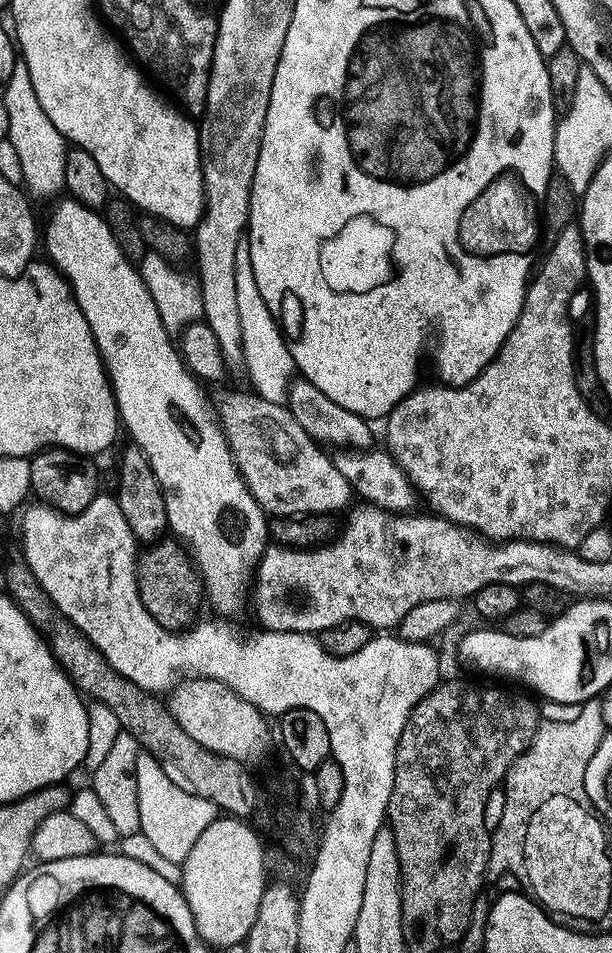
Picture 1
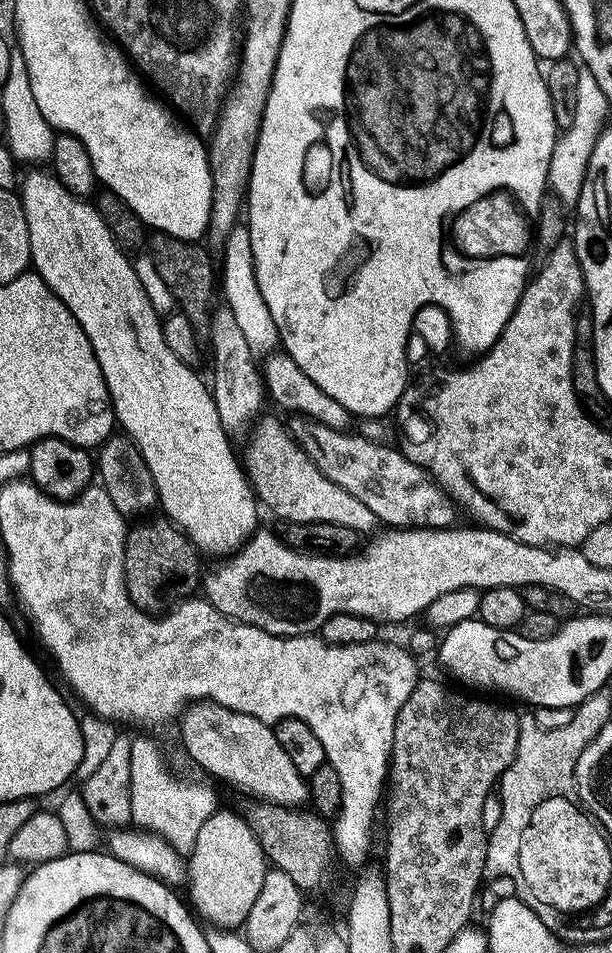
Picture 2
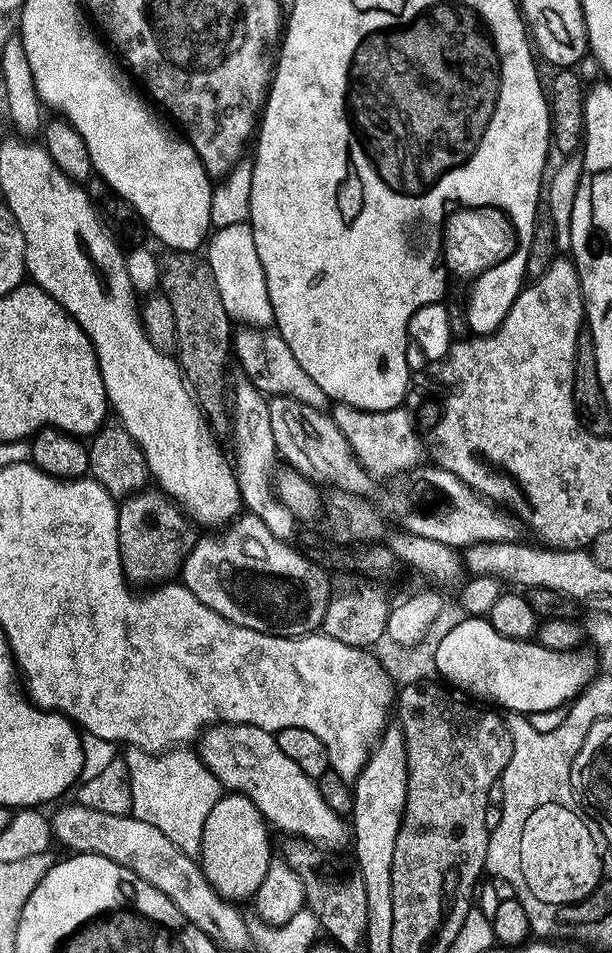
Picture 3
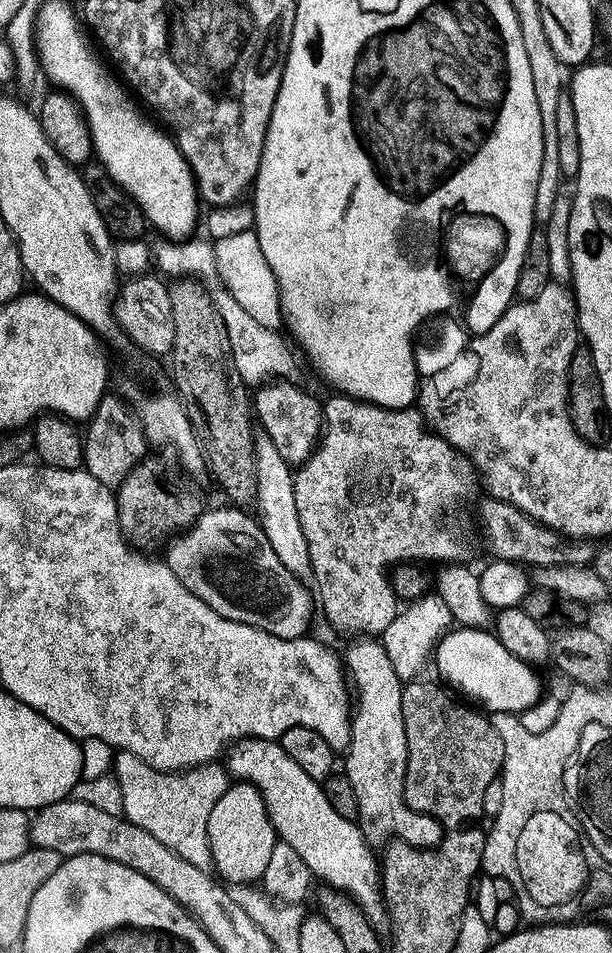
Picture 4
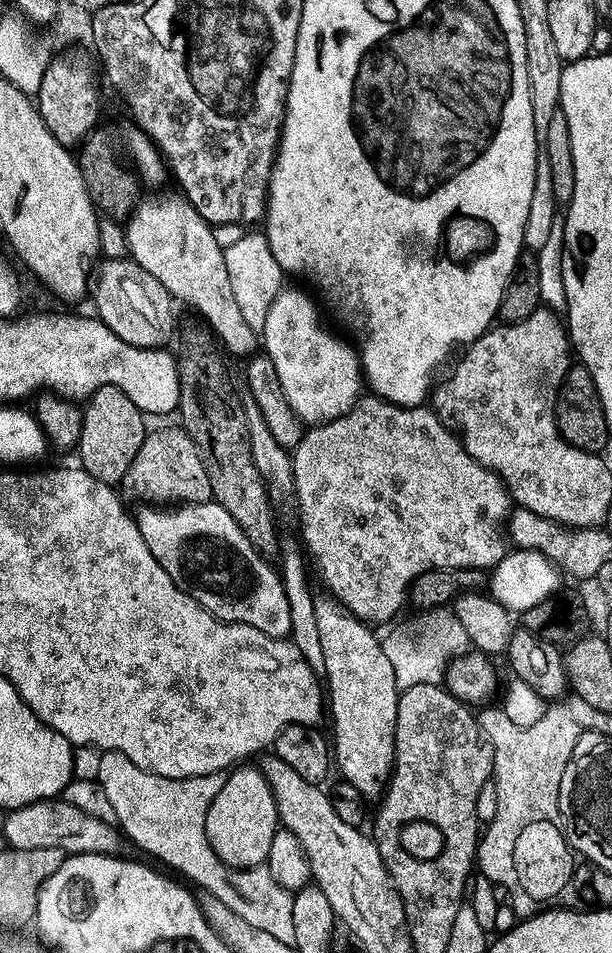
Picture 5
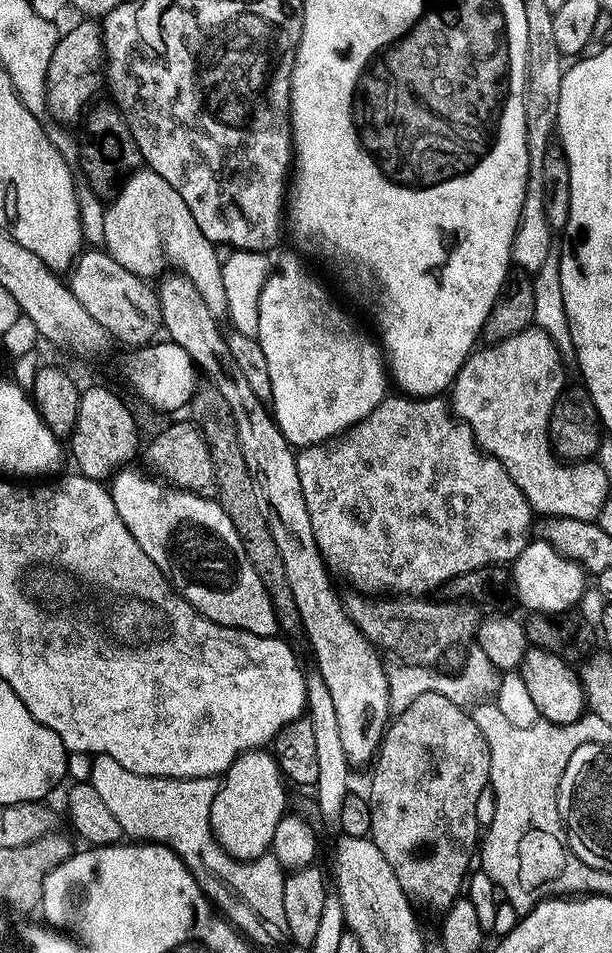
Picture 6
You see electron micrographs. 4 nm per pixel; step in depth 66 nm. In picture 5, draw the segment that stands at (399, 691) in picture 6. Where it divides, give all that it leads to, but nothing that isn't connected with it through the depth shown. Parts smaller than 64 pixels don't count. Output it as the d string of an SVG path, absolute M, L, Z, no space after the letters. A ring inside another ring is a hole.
M436 608L427 611L425 616L426 629L422 632L424 640L412 640L402 632L392 632L381 639L383 654L394 669L397 691L401 692L416 685L441 685L447 677L451 657L463 656L471 649L469 635L454 612Z

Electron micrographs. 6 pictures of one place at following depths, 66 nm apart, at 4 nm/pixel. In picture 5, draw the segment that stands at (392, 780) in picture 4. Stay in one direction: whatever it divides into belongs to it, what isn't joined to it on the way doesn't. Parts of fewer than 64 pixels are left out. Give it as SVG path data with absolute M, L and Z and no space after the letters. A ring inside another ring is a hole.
M327 594L317 595L313 604L314 623L322 642L322 676L325 676L327 699L328 696L332 699L335 767L336 764L340 767L343 783L357 788L361 796L383 797L396 760L396 711L400 692L396 689L394 669L383 654L381 637L375 636L369 625Z

